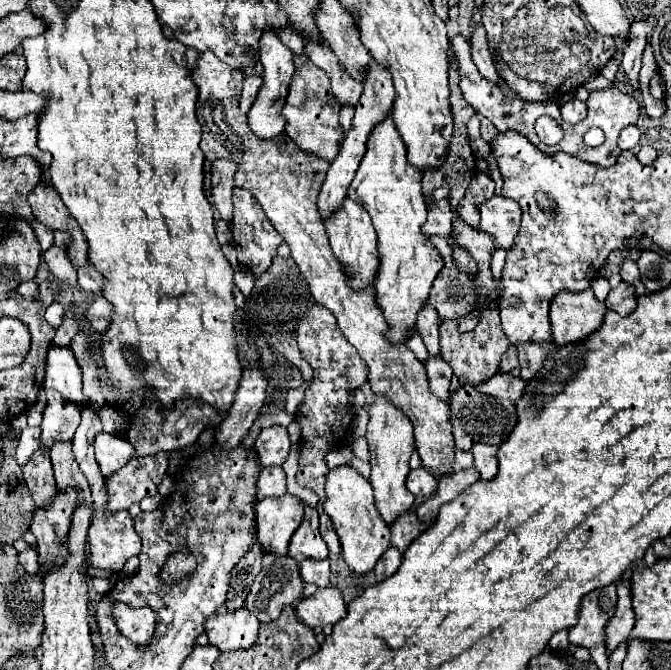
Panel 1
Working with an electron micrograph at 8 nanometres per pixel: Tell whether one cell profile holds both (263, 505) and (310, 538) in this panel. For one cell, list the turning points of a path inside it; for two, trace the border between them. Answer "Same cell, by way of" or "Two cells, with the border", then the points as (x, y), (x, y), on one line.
Two cells, with the border (288, 555), (289, 542), (291, 541), (293, 534), (297, 531), (297, 528), (299, 528), (301, 522), (303, 521), (305, 505)

